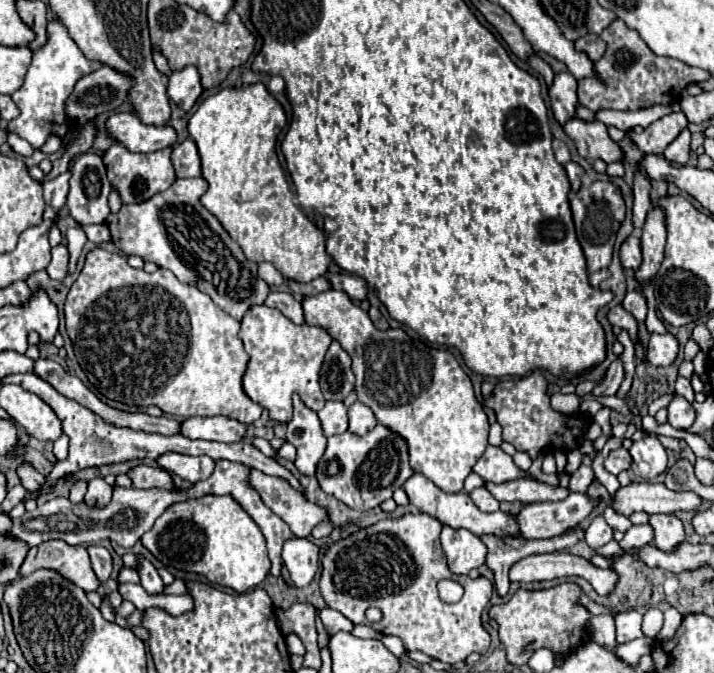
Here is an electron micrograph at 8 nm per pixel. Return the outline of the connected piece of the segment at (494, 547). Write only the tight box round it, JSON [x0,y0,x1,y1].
[481,527,583,597]

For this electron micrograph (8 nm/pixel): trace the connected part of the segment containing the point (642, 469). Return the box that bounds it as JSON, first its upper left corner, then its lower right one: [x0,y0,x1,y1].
[629,437,667,481]

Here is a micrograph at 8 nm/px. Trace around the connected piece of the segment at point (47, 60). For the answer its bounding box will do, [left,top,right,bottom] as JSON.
[7,19,103,149]

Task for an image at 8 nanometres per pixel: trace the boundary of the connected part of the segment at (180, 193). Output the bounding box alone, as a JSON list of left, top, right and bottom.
[107,177,269,321]

